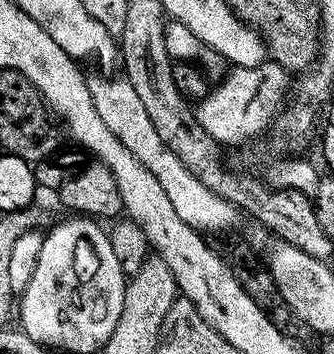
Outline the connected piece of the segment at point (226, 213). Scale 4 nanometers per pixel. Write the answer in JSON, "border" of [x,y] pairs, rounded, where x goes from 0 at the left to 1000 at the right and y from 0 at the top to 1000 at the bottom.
{"border":[[[275,215],[260,223],[260,237],[266,266],[275,271],[278,302],[287,305],[299,339],[311,342],[323,367],[395,429],[425,469],[467,497],[467,508],[479,514],[491,545],[503,551],[503,565],[515,573],[515,588],[527,590],[539,621],[551,621],[566,641],[602,661],[698,644],[701,605],[707,607],[704,582],[680,571],[674,559],[647,551],[632,534],[617,531],[533,452],[533,441],[485,407],[422,280],[380,223],[359,215],[356,220],[311,220],[305,215],[278,220]]]}

